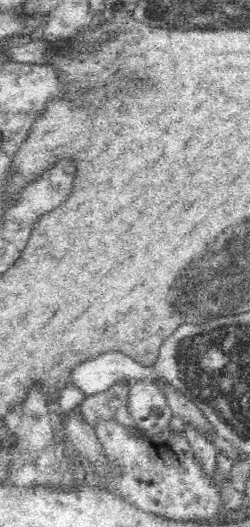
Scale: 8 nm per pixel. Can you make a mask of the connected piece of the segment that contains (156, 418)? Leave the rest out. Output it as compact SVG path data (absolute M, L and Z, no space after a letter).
M137 381L130 386L126 405L134 423L153 438L170 429L172 409L167 403L165 392L157 384Z

